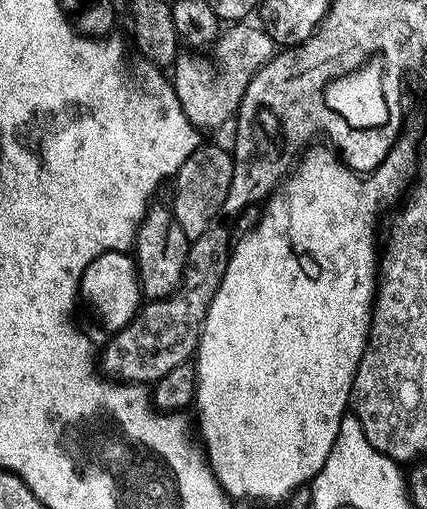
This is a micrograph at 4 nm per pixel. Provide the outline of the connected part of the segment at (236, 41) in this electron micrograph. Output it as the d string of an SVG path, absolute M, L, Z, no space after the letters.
M251 22L232 23L226 27L228 28L226 31L224 29L216 37L211 48L217 68L217 74L213 80L205 82L204 78L197 74L197 64L189 58L188 51L180 51L171 65L172 90L179 98L184 116L199 130L217 128L236 115L251 78L273 57L273 53L277 50L273 39L260 25L253 26L249 23Z

